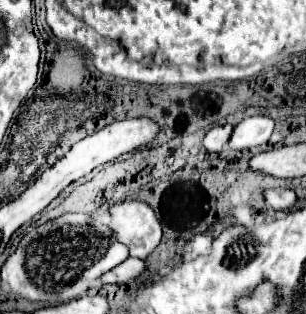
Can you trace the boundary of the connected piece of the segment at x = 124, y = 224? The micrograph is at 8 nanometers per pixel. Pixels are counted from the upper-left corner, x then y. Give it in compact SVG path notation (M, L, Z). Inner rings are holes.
M124 201L110 207L112 229L128 245L130 257L148 259L162 239L162 223L150 205L142 201Z

